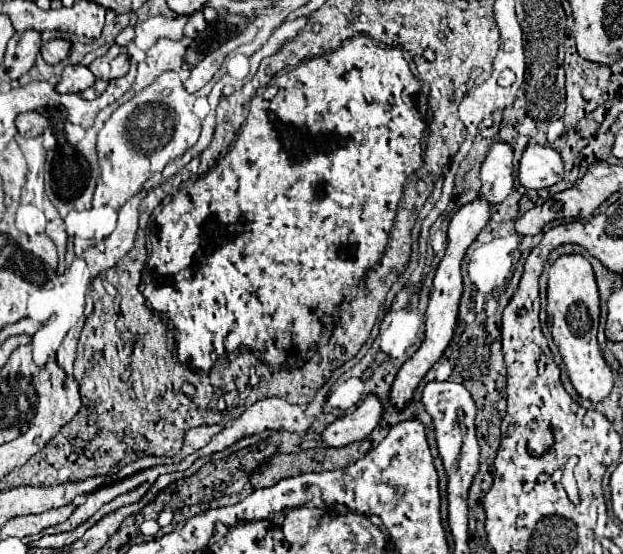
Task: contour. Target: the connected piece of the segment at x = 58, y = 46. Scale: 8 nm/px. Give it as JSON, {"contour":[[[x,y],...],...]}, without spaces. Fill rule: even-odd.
{"contour":[[[50,39],[50,41],[46,41],[46,43],[42,45],[40,53],[42,53],[42,59],[44,59],[46,63],[54,65],[54,63],[60,63],[60,61],[64,61],[64,59],[68,57],[68,53],[70,53],[70,43],[64,41],[64,39]]]}

